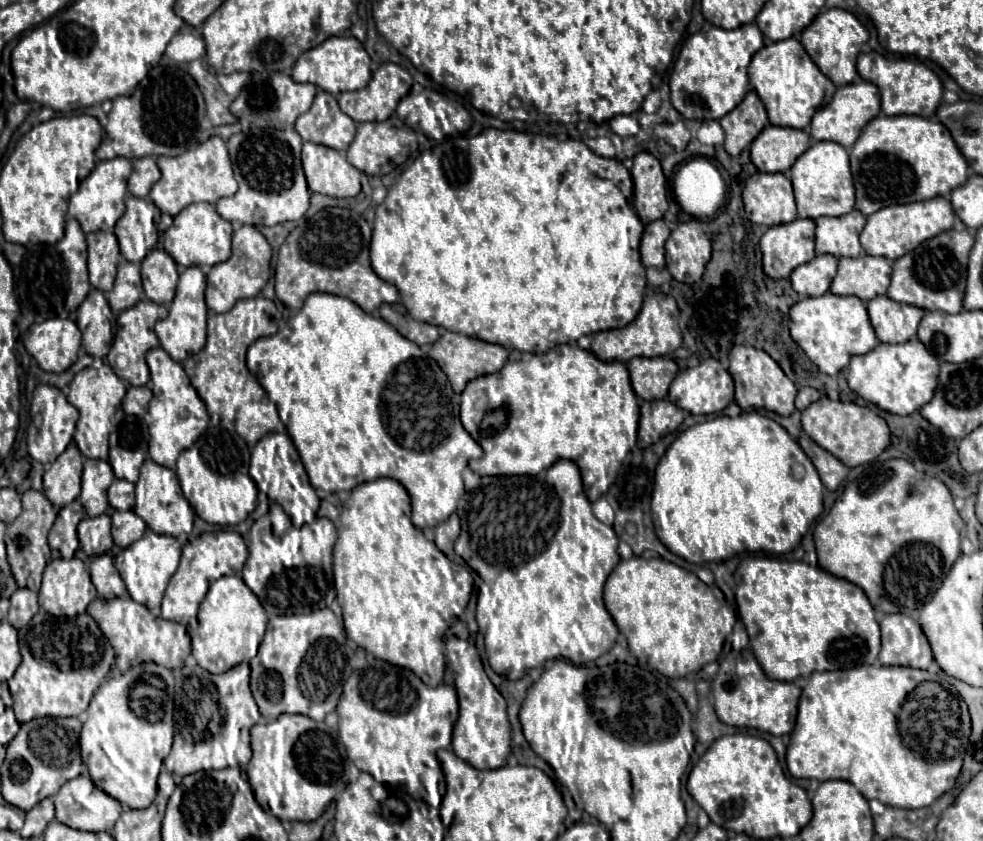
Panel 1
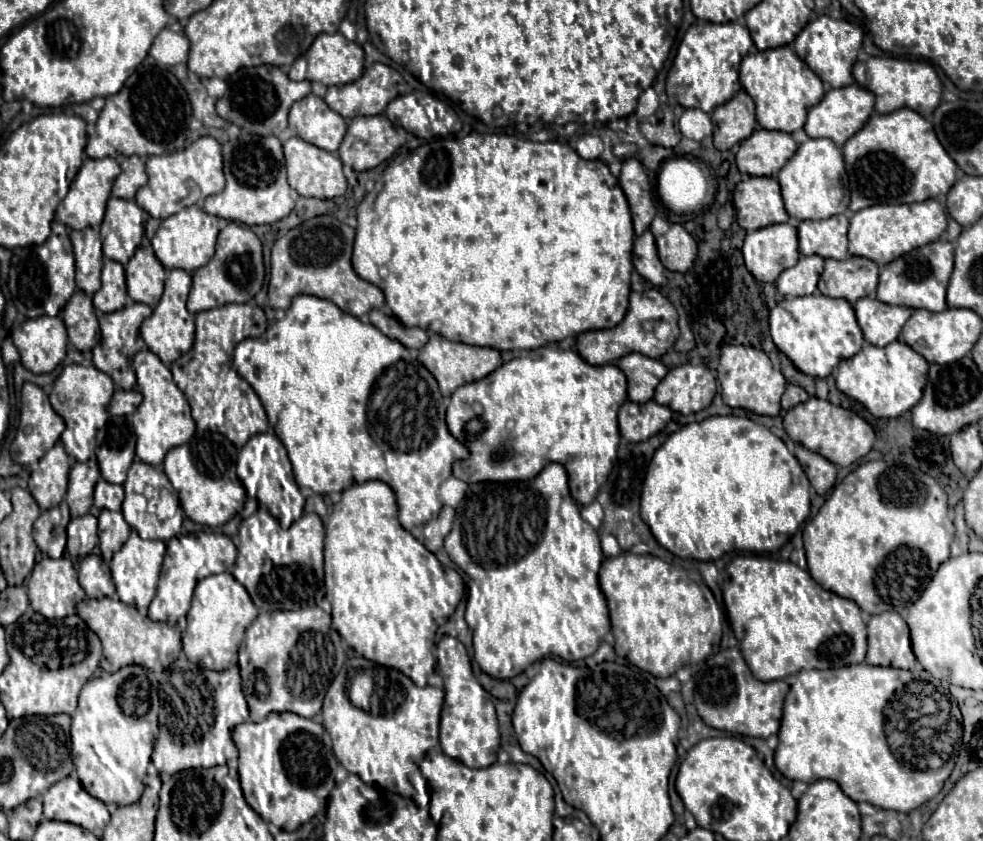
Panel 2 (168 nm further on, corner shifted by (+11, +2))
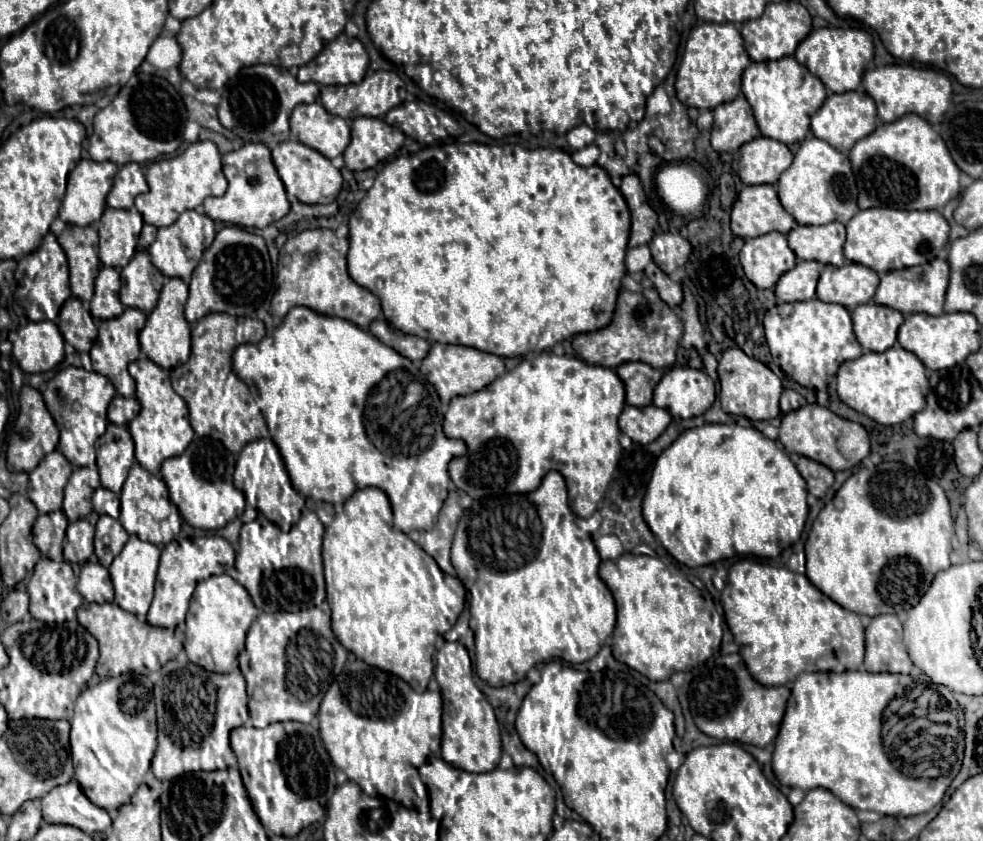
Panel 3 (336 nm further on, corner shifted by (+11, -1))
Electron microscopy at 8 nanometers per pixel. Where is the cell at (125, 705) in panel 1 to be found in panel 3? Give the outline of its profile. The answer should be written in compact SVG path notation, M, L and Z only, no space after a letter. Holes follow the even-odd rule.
M123 674L85 688L70 721L70 756L85 796L99 808L113 810L131 800L149 770L157 748L153 684L141 674Z

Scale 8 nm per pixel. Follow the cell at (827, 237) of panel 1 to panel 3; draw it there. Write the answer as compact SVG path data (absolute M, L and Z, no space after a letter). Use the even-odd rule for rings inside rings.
M829 222L823 226L795 226L787 234L787 240L799 260L815 260L833 266L845 264L845 226L841 222Z

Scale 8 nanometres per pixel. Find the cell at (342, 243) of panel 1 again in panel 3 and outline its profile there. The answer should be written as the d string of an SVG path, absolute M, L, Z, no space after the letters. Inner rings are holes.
M305 230L287 240L279 254L279 288L271 300L271 314L283 318L293 306L309 306L319 314L345 318L367 330L381 314L381 304L373 292L355 284L347 274L347 250L349 242L337 238L331 230Z

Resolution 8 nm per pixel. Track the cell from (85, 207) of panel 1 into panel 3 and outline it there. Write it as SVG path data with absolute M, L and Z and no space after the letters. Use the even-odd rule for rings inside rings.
M81 160L69 174L63 206L59 210L59 218L69 224L77 226L89 226L99 222L103 210L105 210L105 200L107 194L113 186L113 178L117 174L117 164L113 162L95 162L95 160Z

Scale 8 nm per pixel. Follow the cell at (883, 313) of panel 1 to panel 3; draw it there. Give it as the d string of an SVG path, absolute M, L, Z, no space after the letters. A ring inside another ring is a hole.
M861 304L855 308L853 316L853 332L869 352L885 352L897 340L897 330L903 322L903 314L879 304Z

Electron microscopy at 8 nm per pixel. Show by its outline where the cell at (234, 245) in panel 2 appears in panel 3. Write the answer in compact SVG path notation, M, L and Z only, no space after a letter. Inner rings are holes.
M225 226L217 232L209 250L205 250L189 284L189 298L185 304L187 322L197 322L209 312L223 312L231 316L255 318L257 308L273 294L273 266L265 240L257 234L237 226Z

